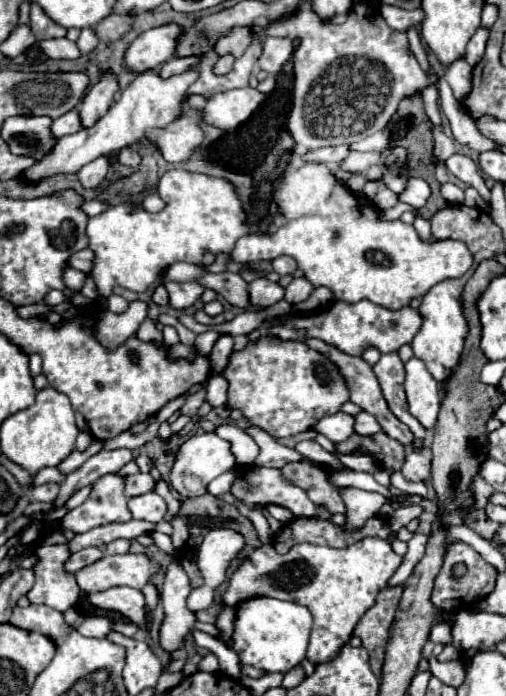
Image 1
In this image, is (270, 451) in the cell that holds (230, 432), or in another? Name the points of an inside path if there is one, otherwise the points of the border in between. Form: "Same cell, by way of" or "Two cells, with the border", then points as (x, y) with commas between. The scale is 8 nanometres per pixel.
Two cells, with the border (245, 427), (245, 432), (255, 439), (260, 448), (259, 455), (255, 462), (253, 462), (253, 465)

